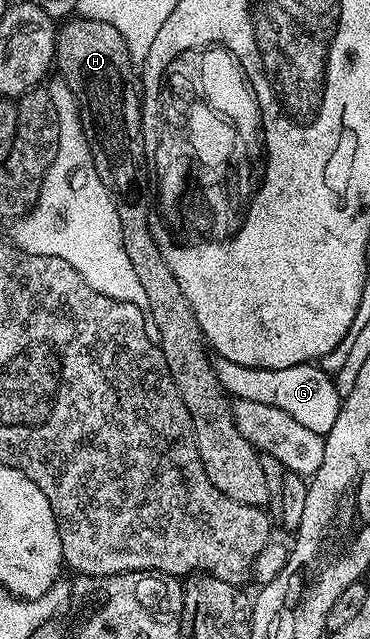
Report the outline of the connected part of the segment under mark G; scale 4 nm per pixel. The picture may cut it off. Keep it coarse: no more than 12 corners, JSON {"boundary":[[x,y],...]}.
{"boundary":[[316,362],[213,368],[226,395],[278,406],[329,435],[342,397]]}

